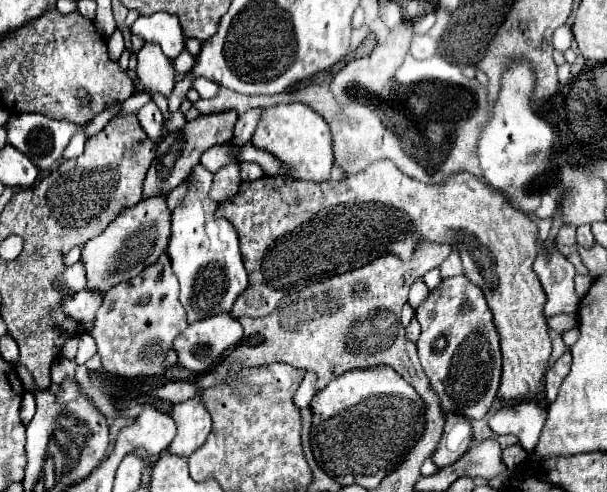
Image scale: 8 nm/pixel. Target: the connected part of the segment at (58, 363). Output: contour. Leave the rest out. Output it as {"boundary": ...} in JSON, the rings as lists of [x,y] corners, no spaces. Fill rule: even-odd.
{"boundary":[[[59,356],[51,368],[51,378],[55,384],[63,382],[63,380],[69,380],[69,378],[75,378],[75,360],[67,360],[65,356]]]}

